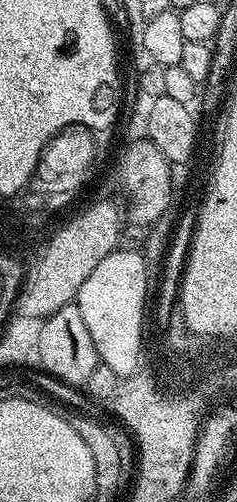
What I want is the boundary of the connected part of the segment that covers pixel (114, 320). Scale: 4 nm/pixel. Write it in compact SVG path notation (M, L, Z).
M114 249L79 287L75 304L82 313L83 321L91 333L100 362L111 367L120 379L132 376L142 352L142 336L145 332L145 296L151 280L145 273L145 258L137 249Z

